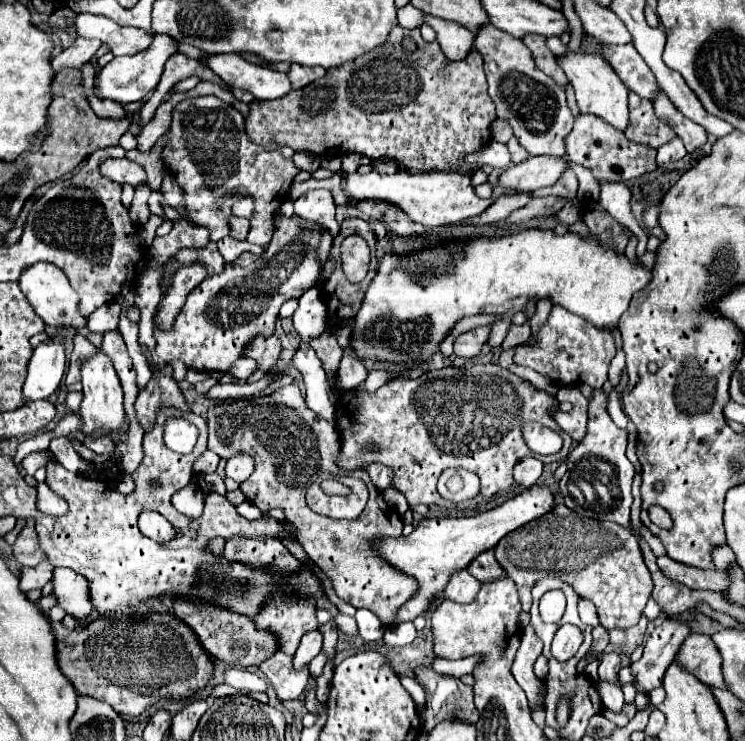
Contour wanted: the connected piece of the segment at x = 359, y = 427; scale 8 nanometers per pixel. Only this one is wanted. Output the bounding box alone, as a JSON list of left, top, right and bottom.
[336,363,572,507]

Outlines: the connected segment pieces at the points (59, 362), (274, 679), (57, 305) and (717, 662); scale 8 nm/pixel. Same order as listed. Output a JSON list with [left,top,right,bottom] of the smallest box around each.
[[24,339,64,401],[258,651,310,701],[20,263,86,329],[678,633,728,689]]

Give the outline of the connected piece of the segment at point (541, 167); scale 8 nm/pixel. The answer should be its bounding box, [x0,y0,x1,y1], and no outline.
[500,157,568,191]

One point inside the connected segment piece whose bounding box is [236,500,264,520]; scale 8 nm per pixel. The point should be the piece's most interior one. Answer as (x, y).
(248, 510)

